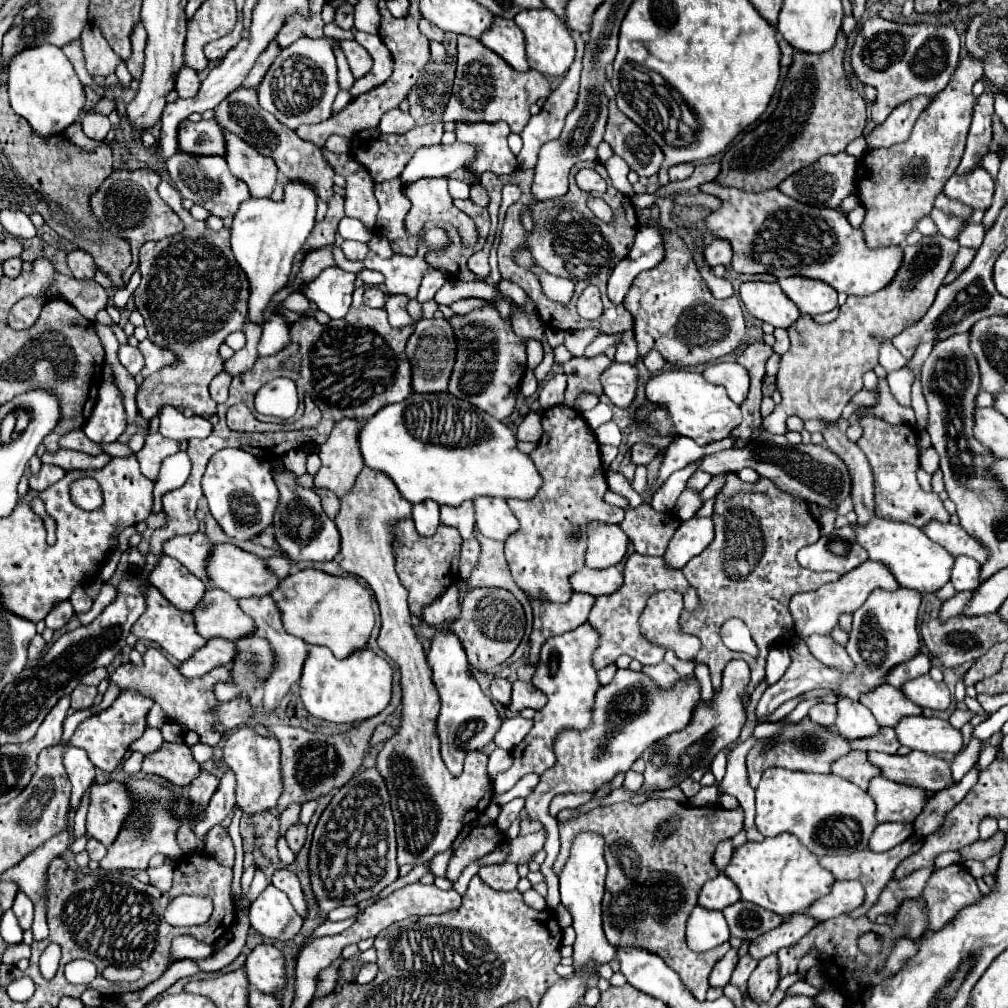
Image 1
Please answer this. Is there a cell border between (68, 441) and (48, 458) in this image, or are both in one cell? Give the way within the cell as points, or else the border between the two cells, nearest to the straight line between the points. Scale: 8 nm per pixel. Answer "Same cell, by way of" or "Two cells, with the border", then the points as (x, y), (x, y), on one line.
Two cells, with the border (60, 449), (80, 451), (84, 452), (84, 454), (89, 454), (92, 456), (97, 456), (103, 453)

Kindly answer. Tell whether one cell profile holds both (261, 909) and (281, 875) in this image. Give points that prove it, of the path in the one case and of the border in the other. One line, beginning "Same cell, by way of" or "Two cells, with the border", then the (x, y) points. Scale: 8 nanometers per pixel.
Two cells, with the border (272, 883), (278, 890), (281, 890), (288, 896), (296, 912), (304, 919)

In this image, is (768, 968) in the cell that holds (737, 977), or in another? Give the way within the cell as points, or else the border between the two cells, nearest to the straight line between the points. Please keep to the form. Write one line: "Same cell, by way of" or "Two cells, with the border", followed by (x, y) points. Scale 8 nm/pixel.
Two cells, with the border (746, 986), (748, 980), (750, 979), (750, 976), (752, 975), (752, 972), (754, 972), (754, 970), (758, 967), (759, 961)

